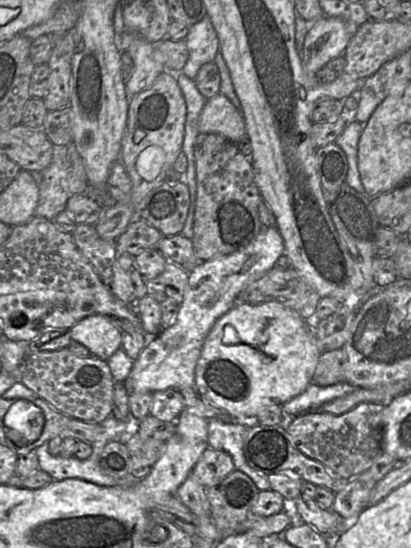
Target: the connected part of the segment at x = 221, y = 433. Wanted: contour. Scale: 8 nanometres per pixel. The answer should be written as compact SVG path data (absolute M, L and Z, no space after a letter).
M211 418L208 420L208 446L228 453L235 469L248 475L260 491L271 490L268 476L254 470L246 461L244 439L247 429L244 424Z

